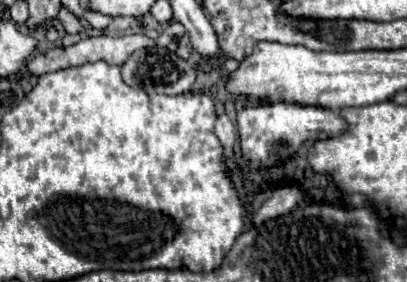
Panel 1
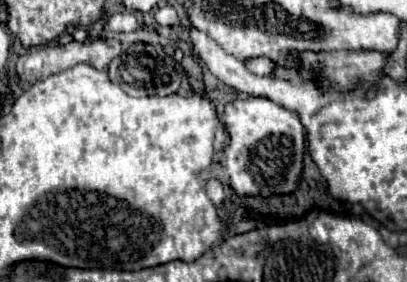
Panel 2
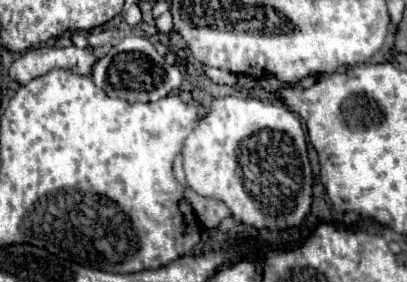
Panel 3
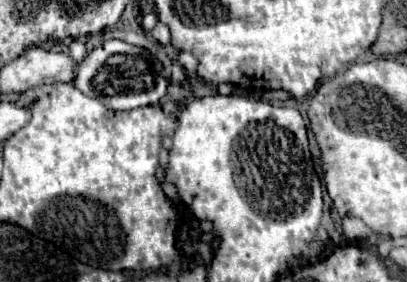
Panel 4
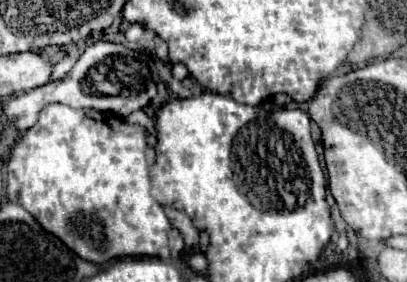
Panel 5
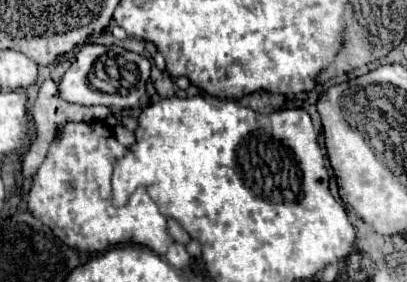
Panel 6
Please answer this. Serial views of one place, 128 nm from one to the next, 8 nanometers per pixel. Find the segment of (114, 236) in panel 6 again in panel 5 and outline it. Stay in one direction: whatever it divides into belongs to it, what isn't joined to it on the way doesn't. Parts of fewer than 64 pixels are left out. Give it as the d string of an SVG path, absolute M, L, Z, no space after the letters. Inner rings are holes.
M48 104L40 110L38 122L26 130L10 150L6 162L8 178L16 192L16 204L30 212L36 222L60 238L82 260L106 264L110 258L154 256L170 258L166 232L172 228L164 208L150 194L150 176L146 166L146 130L140 124L128 124L110 112L74 110L64 104Z

